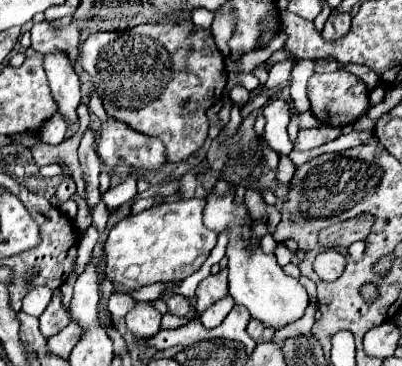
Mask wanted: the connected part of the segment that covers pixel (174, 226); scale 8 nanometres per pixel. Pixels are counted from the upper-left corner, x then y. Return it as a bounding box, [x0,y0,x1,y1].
[103,199,217,295]

